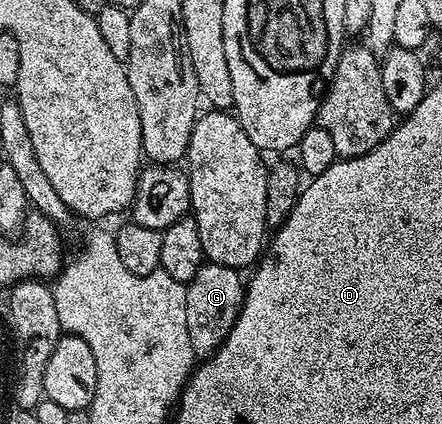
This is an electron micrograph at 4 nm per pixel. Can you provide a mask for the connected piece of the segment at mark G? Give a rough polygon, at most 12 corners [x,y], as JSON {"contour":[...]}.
{"contour":[[206,261],[187,284],[192,354],[207,359],[244,305],[241,274]]}

